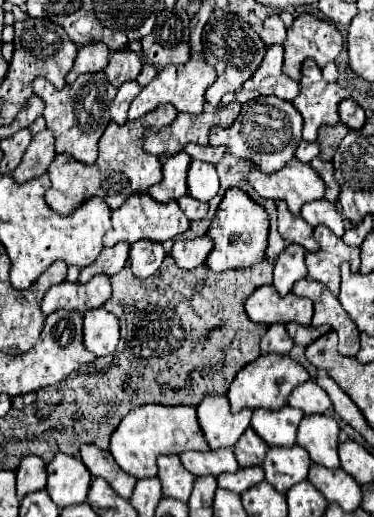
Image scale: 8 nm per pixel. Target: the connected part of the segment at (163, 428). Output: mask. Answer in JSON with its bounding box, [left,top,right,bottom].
[109,404,209,478]

